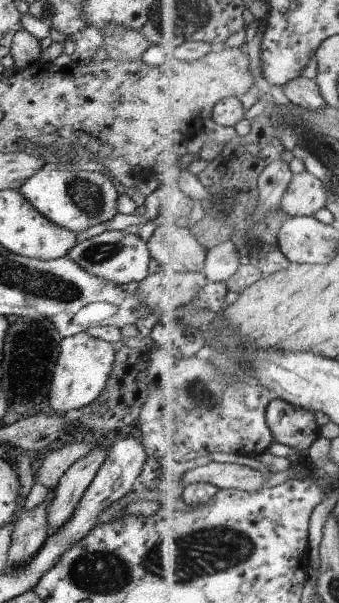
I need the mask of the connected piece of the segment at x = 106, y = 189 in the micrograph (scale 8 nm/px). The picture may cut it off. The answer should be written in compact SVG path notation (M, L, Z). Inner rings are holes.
M44 166L28 177L17 191L54 227L68 229L74 234L109 221L118 214L116 200L119 192L112 181L98 171L62 171Z

